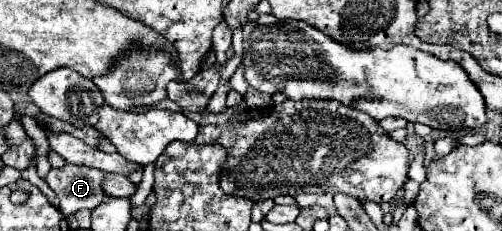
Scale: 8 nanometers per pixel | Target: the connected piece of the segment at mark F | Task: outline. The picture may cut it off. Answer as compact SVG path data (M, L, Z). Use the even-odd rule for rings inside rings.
M65 163L61 169L51 167L47 173L47 185L57 193L63 215L71 215L79 209L95 209L107 201L109 195L101 187L103 179L103 171L73 163Z

